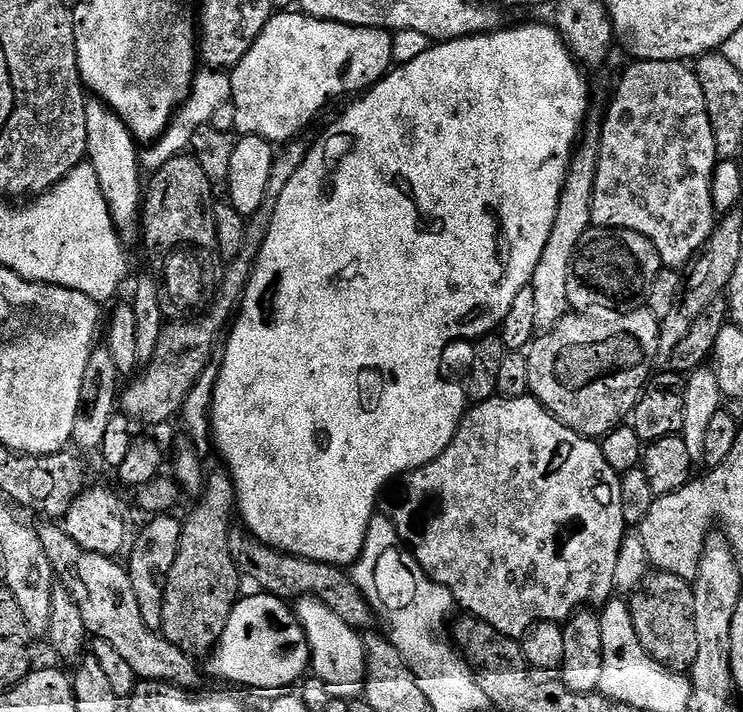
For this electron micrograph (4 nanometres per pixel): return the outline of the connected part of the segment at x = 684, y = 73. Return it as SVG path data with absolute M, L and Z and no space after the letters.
M636 60L621 74L620 85L616 88L616 97L608 108L608 117L602 120L598 170L594 178L594 198L592 199L593 225L598 228L634 230L650 238L650 242L654 242L663 267L683 269L683 264L688 266L695 261L700 249L704 247L718 223L718 213L712 201L712 179L717 163L714 130L710 130L710 114L706 110L706 94L702 94L702 82L698 82L695 71L682 60Z

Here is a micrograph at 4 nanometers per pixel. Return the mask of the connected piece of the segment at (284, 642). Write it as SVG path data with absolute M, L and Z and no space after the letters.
M276 594L259 595L245 595L232 607L224 633L207 657L208 672L220 679L217 681L232 686L249 684L252 688L284 690L287 684L297 679L296 684L309 671L312 648L308 645L304 627L300 625L293 605Z

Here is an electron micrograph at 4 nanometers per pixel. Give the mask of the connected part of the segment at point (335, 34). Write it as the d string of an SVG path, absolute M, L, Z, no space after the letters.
M280 10L266 22L262 34L250 46L250 50L231 69L232 96L235 131L240 136L261 136L273 145L284 146L295 141L303 128L312 124L312 119L331 100L347 92L360 94L384 79L393 67L391 31L382 28L355 28L333 20L319 20L299 10Z

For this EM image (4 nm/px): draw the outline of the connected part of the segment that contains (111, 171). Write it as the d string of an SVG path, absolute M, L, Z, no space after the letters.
M89 99L86 106L86 146L87 163L98 174L98 182L108 203L112 223L124 234L134 231L135 228L137 231L142 220L142 205L146 195L145 181L140 181L142 165L141 153L136 150L138 141L122 118L101 99Z

